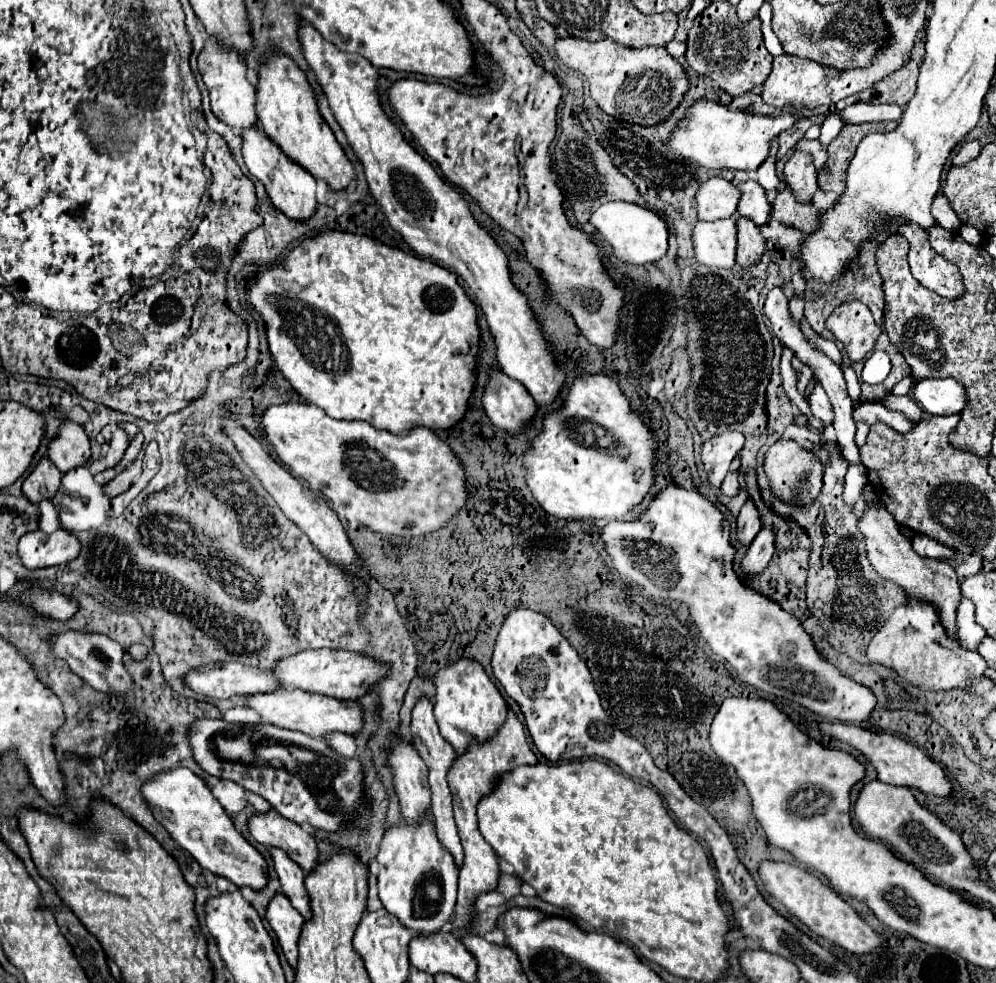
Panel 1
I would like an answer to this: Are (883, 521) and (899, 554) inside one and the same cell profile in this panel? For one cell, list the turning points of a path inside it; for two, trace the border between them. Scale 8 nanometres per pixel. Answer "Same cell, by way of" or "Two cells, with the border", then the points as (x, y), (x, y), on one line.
Same cell, by way of (886, 548)

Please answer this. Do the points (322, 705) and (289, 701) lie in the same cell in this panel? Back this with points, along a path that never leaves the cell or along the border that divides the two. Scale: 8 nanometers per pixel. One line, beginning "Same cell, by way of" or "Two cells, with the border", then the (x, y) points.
Same cell, by way of (305, 711)

